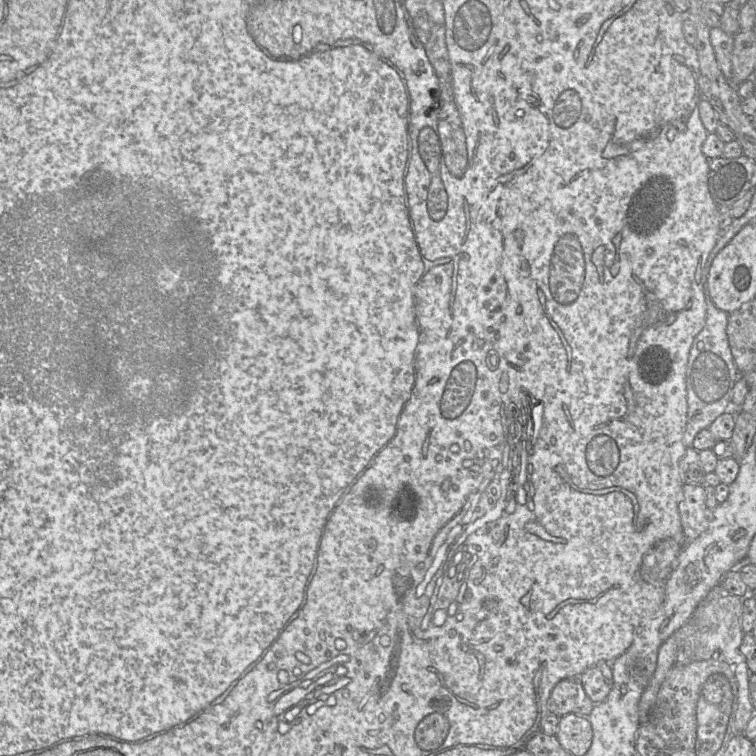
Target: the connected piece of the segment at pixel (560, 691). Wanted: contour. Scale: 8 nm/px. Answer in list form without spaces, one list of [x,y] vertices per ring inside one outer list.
[[[566,678],[553,688],[547,702],[550,714],[562,717],[569,713],[588,716],[595,703],[586,694],[579,678]]]

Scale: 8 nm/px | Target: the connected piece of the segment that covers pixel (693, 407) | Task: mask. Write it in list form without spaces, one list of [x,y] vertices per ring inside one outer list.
[[[706,291],[705,325],[696,335],[688,355],[686,368],[687,417],[683,443],[691,447],[695,436],[708,428],[714,420],[732,407],[733,388],[742,376],[737,369],[727,336],[728,313],[717,308]]]

